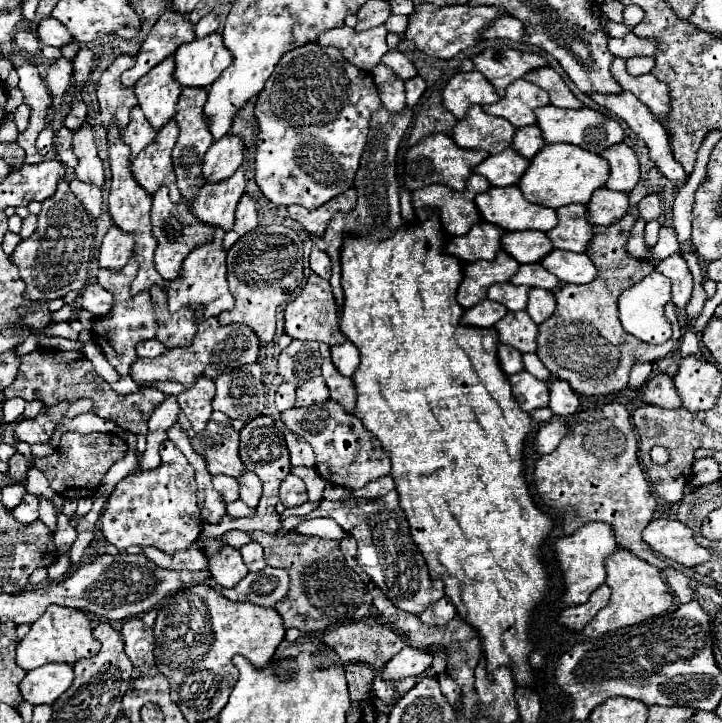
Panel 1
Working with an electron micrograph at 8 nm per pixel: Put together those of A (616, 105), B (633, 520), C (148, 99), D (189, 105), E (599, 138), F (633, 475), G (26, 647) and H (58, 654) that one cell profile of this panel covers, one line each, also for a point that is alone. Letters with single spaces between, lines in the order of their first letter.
A
B F
C
D
E
G H

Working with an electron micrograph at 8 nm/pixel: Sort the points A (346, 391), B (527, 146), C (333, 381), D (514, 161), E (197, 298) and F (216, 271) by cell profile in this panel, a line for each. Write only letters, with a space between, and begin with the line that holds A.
A C
B
D
E F

